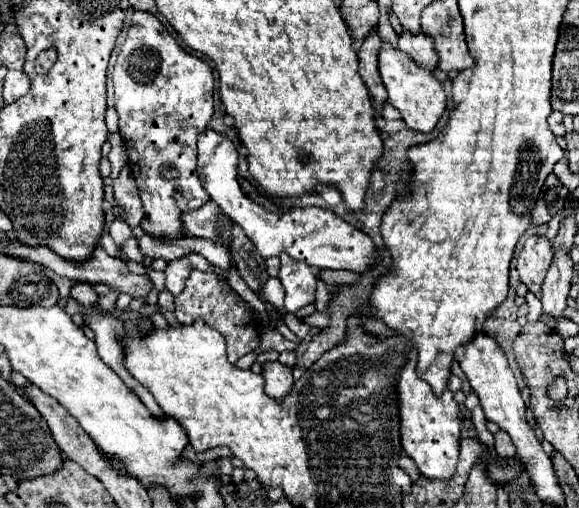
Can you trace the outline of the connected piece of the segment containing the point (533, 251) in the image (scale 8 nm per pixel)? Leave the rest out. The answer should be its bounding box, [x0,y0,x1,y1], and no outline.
[518,235,552,297]

